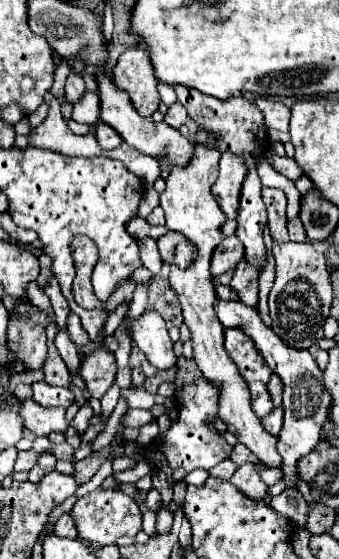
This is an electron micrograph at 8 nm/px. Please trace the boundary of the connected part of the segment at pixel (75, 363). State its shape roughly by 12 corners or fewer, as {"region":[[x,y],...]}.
{"region":[[61,328],[55,336],[61,358],[65,360],[75,386],[85,388],[75,370],[81,358],[67,328]]}

